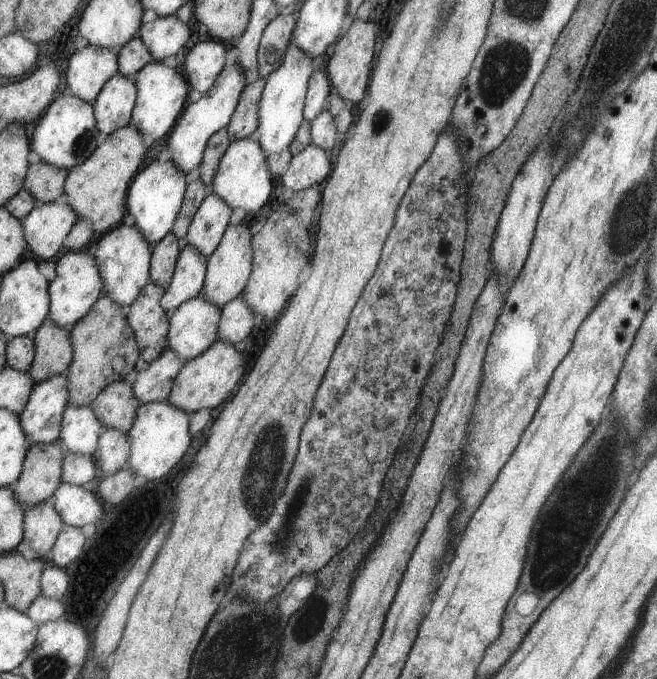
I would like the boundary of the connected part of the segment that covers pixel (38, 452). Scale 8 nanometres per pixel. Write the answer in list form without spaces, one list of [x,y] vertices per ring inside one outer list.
[[[34,444],[23,463],[23,475],[10,490],[15,492],[24,510],[48,502],[62,485],[66,453],[58,444]]]

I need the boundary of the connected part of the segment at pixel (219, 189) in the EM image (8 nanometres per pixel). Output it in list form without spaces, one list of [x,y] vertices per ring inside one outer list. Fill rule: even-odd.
[[[255,136],[231,142],[218,164],[212,178],[211,193],[219,195],[234,210],[241,208],[248,212],[258,212],[272,194],[272,174],[263,147]]]

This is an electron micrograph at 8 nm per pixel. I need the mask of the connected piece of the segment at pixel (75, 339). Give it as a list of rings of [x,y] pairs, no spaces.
[[[106,294],[95,303],[95,307],[87,317],[74,325],[70,332],[71,344],[74,348],[74,361],[66,374],[70,387],[68,405],[91,406],[112,382],[122,380],[126,376],[123,371],[120,372],[120,376],[114,372],[112,358],[120,356],[122,370],[128,370],[134,364],[128,364],[128,360],[124,360],[126,354],[130,354],[130,358],[134,354],[134,360],[140,356],[136,352],[135,332],[128,326],[127,316],[122,313],[122,306],[114,299],[108,298]]]

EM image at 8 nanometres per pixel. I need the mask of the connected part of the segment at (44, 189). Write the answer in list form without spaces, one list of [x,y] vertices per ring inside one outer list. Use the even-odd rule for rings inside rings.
[[[44,162],[33,163],[28,170],[27,183],[24,190],[28,190],[37,202],[52,203],[65,194],[64,182],[68,171],[60,170]]]

